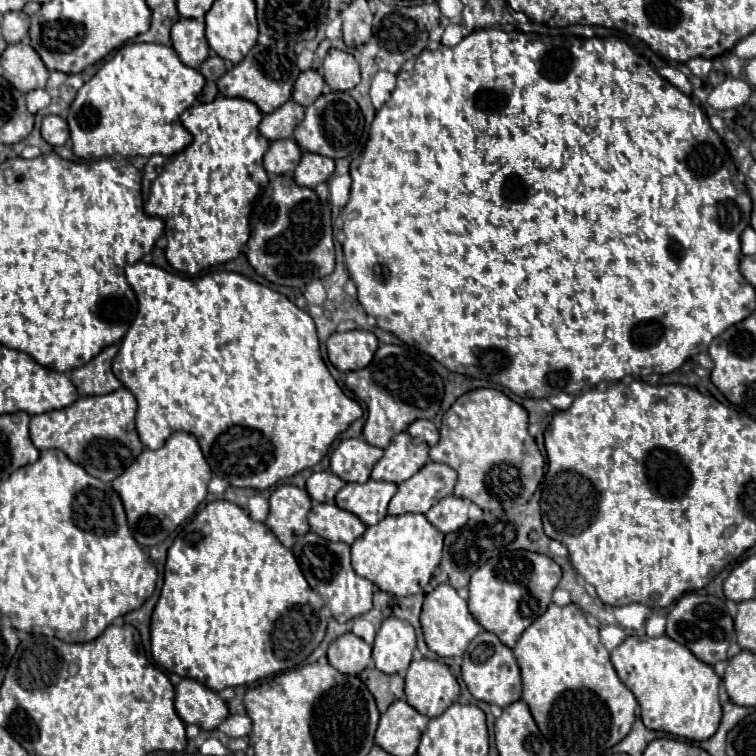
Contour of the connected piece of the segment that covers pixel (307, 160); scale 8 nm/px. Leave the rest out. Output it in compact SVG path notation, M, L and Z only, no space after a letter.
M305 152L299 166L295 168L295 182L299 186L315 188L319 182L327 182L335 172L335 162L321 154Z

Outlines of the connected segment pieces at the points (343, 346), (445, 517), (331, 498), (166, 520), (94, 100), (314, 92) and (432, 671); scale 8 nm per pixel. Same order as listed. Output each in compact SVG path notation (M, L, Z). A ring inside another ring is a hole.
M361 328L349 332L335 332L327 340L329 360L341 372L365 368L373 360L377 346L379 342L375 334Z
M447 496L447 498L439 500L425 516L439 532L449 534L449 532L459 530L467 522L469 504L471 504L471 500Z
M315 472L307 480L307 492L309 492L309 496L313 500L317 500L317 502L327 502L327 504L335 502L335 494L343 486L345 486L345 480L341 480L339 476L331 474L331 472Z
M173 432L173 436L159 450L143 450L141 456L113 480L115 492L121 496L133 538L141 546L161 544L181 522L191 518L197 506L207 496L207 484L211 480L209 464L189 432Z
M125 44L77 92L67 124L79 158L171 156L193 142L179 116L205 86L199 70L185 66L171 45Z
M305 70L299 74L295 88L293 88L293 100L301 106L309 106L313 104L313 100L317 100L323 92L325 80L317 70Z
M419 660L419 662L411 662L407 676L405 676L405 696L407 702L417 710L417 712L435 718L441 716L441 712L445 712L453 702L457 702L459 698L459 684L455 680L455 676L449 672L449 666L437 660Z

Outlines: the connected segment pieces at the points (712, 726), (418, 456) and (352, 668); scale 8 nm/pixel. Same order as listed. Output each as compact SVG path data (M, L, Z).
M629 636L611 652L611 662L621 682L635 694L641 706L641 720L649 730L701 742L719 728L721 678L713 666L697 660L683 644L669 640L669 636Z
M407 432L397 434L385 448L385 456L375 464L371 478L401 484L429 460L429 446L413 444Z
M347 632L329 644L327 652L329 664L343 674L359 674L371 664L371 646L357 638L353 632Z

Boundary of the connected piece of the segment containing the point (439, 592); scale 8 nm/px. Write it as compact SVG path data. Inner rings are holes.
M439 584L433 592L425 596L423 610L421 610L421 628L425 634L427 646L439 654L439 656L463 656L469 642L479 634L481 624L475 620L475 616L469 612L467 600L463 600L453 586Z

